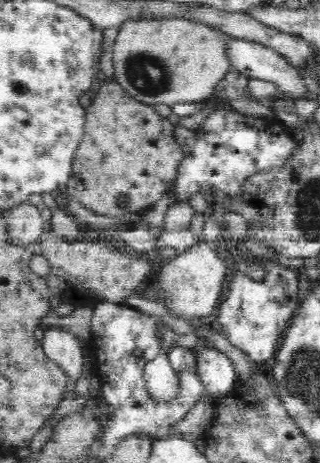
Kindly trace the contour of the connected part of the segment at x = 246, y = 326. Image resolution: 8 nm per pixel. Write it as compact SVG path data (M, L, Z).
M257 257L248 260L248 264L258 263L266 269L264 280L253 280L240 271L233 276L226 299L218 306L216 326L222 330L230 343L240 349L252 360L266 364L274 357L274 352L286 328L286 323L298 308L298 282L303 281L301 272L280 265L280 262L262 261Z

